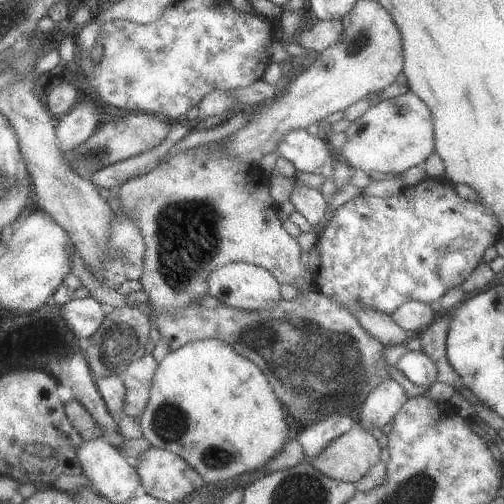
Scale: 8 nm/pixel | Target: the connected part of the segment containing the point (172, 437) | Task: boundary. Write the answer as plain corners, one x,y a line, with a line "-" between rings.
215,338
195,340
184,344
182,348
172,350
172,352
169,351
168,354
157,363
151,386
150,398
146,403
146,408
138,418
140,420
143,437
150,442
151,446
173,452
176,456
183,458
204,478
205,484
220,485
252,470
260,471
266,463
269,463
270,460
274,460
286,446
289,431
288,414
286,413
286,408
278,400
274,389
271,387
269,378
254,362
234,352
232,346
226,344
226,342

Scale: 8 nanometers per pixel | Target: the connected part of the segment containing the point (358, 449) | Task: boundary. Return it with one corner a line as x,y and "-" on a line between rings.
354,425
346,434
332,440
310,464
334,480
358,484
358,480
378,464
381,452
371,431

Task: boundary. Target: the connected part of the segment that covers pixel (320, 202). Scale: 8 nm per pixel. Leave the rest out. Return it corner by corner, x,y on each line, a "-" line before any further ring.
294,184
289,200
294,205
296,212
300,213
311,224
312,228
325,216
327,199
324,198
320,189

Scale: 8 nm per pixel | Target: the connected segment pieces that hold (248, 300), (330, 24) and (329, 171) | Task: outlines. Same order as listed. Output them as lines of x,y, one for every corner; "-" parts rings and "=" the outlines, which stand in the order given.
231,262
224,264
224,266
218,266
206,278
207,294
210,294
216,300
220,300
224,305
247,311
274,308
282,300
280,288
280,282
270,274
269,270
245,262
=
334,18
334,20
320,20
310,30
302,31
298,29
290,42
293,41
301,48
320,53
322,50
326,50
328,46
338,44
341,37
342,21
=
302,128
288,132
278,142
276,152
292,162
297,172
320,174
325,178
332,176
337,159
327,138
318,138

